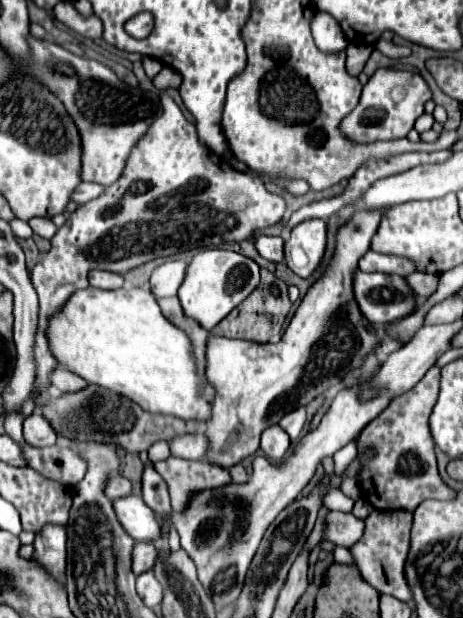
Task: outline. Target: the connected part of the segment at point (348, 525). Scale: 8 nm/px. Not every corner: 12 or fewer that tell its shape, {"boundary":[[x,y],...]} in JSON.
{"boundary":[[332,511],[324,537],[352,547],[364,535],[364,521]]}

